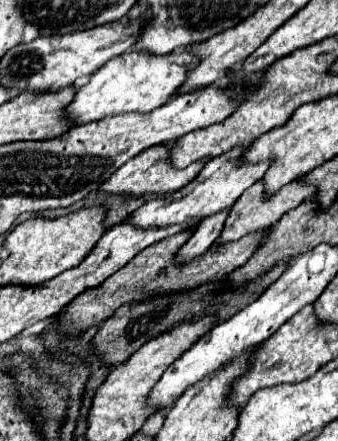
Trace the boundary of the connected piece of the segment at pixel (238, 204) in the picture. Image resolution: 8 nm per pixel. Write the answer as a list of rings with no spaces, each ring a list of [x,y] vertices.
[[[302,178],[294,180],[292,184],[286,184],[282,186],[282,190],[278,190],[274,196],[268,196],[264,194],[264,188],[262,188],[262,182],[256,182],[254,186],[250,186],[232,206],[232,212],[224,224],[224,230],[220,234],[220,238],[216,240],[216,244],[222,244],[222,242],[232,242],[232,240],[240,240],[242,236],[254,232],[254,230],[260,230],[260,228],[270,228],[274,226],[288,210],[296,208],[302,200],[308,200],[316,194],[316,186],[312,184],[306,184]]]

